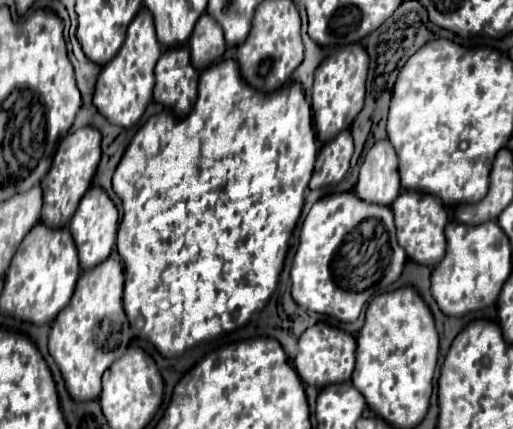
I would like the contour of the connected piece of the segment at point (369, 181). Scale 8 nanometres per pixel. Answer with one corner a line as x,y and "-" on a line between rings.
378,140
366,154
356,182
356,194
370,202
390,206
400,192
398,160
390,140

